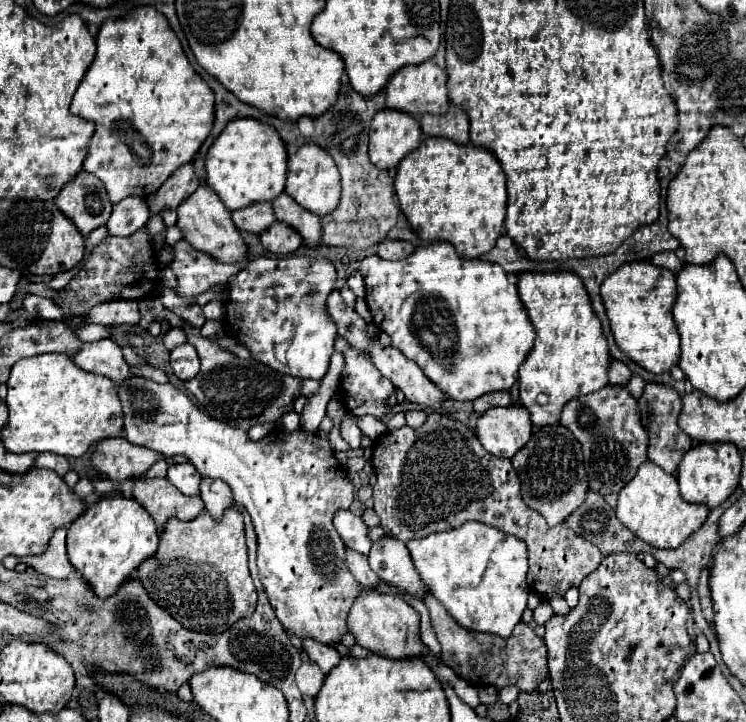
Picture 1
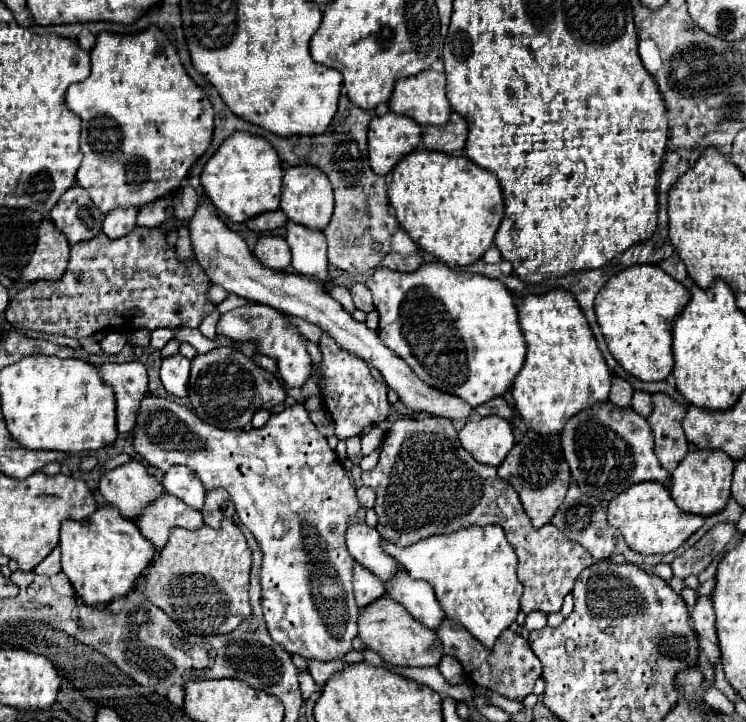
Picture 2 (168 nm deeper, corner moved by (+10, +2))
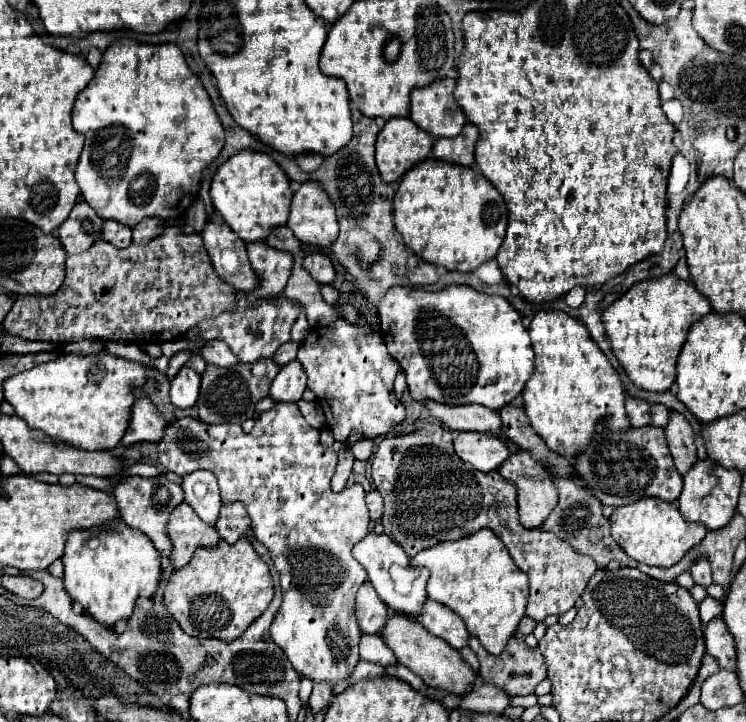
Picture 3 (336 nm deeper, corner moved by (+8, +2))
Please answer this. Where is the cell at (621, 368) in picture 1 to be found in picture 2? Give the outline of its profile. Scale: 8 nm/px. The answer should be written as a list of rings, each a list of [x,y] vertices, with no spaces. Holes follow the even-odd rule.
[[[614,377],[612,391],[610,391],[610,401],[618,407],[630,407],[632,405],[632,395],[634,395],[632,385],[626,379]]]

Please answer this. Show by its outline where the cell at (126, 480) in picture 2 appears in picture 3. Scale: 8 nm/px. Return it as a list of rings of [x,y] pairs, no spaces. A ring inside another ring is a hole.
[[[158,475],[158,477],[126,477],[122,479],[112,495],[116,497],[118,501],[118,511],[120,511],[120,519],[130,525],[132,529],[138,529],[142,531],[144,535],[150,537],[150,541],[154,543],[154,547],[168,555],[170,553],[170,539],[166,535],[166,521],[168,521],[168,515],[170,511],[174,509],[174,505],[182,503],[184,501],[184,493],[182,493],[182,487],[172,483],[170,479],[166,479],[164,475]]]

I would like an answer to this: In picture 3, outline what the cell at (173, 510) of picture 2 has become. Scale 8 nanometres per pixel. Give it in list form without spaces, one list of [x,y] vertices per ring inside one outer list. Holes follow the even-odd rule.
[[[180,503],[170,513],[170,521],[166,523],[168,537],[172,543],[172,551],[168,563],[172,569],[180,569],[190,561],[196,547],[214,547],[220,539],[218,531],[212,525],[206,525],[190,505]]]

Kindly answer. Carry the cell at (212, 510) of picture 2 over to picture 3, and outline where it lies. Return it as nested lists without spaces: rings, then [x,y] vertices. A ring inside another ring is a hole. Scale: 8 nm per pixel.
[[[234,501],[232,505],[222,505],[220,517],[218,517],[214,527],[218,529],[220,537],[226,543],[234,543],[250,527],[250,519],[246,519],[246,517],[248,517],[248,513],[246,513],[244,505],[240,501]]]

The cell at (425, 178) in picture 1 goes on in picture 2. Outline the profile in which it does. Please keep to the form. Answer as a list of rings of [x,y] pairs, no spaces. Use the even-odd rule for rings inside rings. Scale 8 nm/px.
[[[426,149],[410,153],[394,167],[388,199],[396,211],[398,225],[412,237],[412,241],[452,269],[478,261],[494,245],[494,235],[504,217],[504,197],[494,173],[478,167],[464,155],[446,155]]]

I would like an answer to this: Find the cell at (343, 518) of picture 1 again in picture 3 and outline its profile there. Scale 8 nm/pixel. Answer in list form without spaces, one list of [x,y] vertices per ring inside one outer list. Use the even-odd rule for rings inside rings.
[[[372,531],[362,541],[358,541],[358,545],[354,545],[352,553],[362,563],[362,567],[366,569],[368,579],[374,585],[376,593],[380,595],[380,599],[390,609],[394,609],[398,613],[406,613],[406,615],[418,615],[420,613],[420,607],[428,597],[426,587],[424,587],[426,579],[428,579],[428,573],[422,571],[422,569],[418,569],[418,573],[416,573],[416,569],[410,569],[410,557],[396,545],[396,541],[392,541],[386,535],[378,535],[378,533]],[[408,571],[410,571],[410,575],[408,575]],[[414,585],[418,585],[420,589],[416,591]]]

